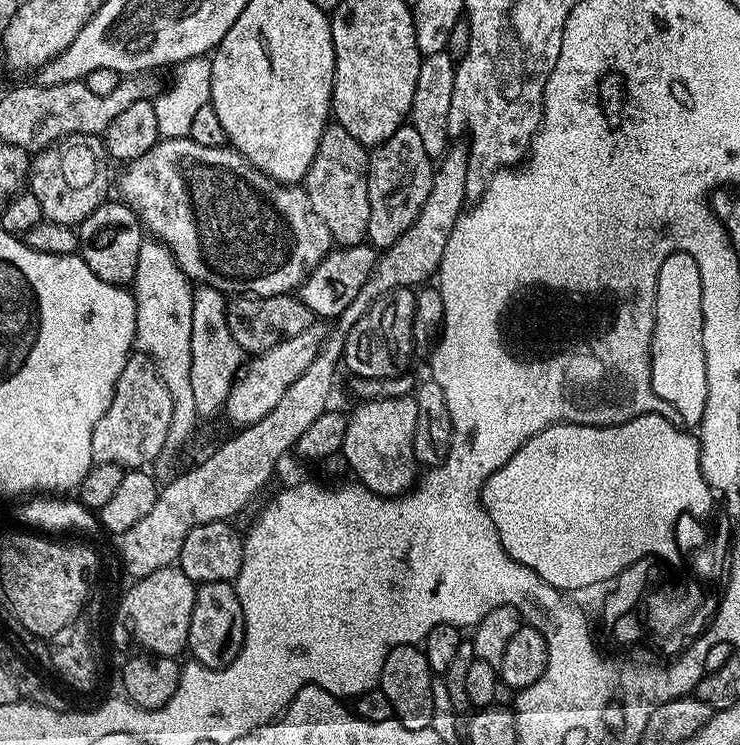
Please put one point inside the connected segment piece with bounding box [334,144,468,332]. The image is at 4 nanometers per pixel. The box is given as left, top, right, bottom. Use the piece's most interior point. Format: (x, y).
(416, 256)

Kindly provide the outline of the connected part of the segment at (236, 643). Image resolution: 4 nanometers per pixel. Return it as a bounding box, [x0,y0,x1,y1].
[187,582,244,668]

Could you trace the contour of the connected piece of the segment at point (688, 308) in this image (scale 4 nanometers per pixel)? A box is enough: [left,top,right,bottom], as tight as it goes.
[652,252,706,426]

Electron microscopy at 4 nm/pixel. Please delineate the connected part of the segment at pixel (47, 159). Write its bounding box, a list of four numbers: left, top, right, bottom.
[30,135,110,226]

